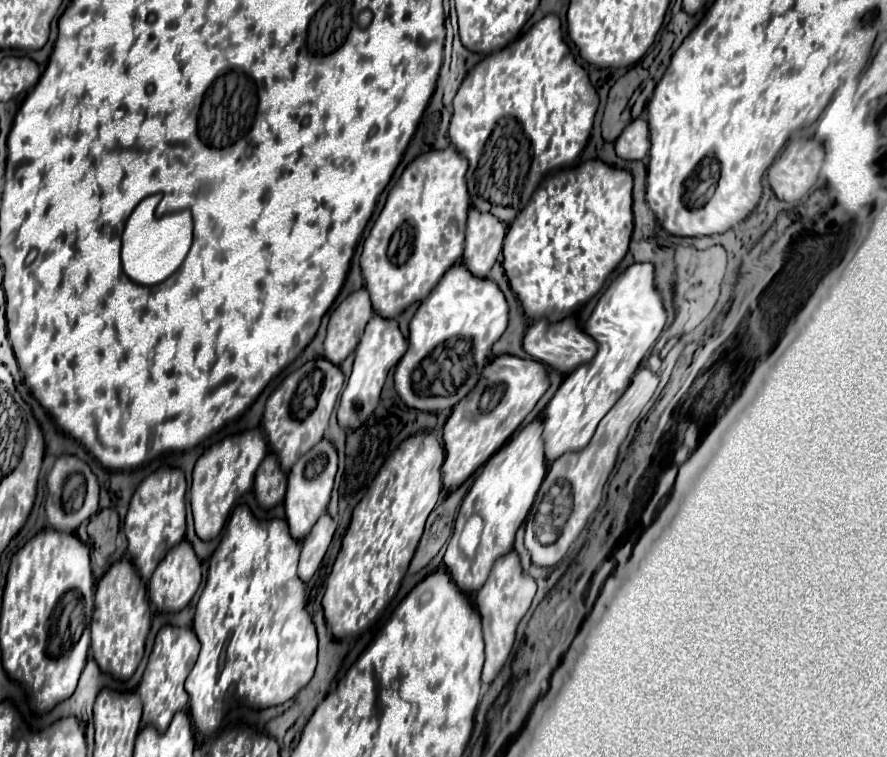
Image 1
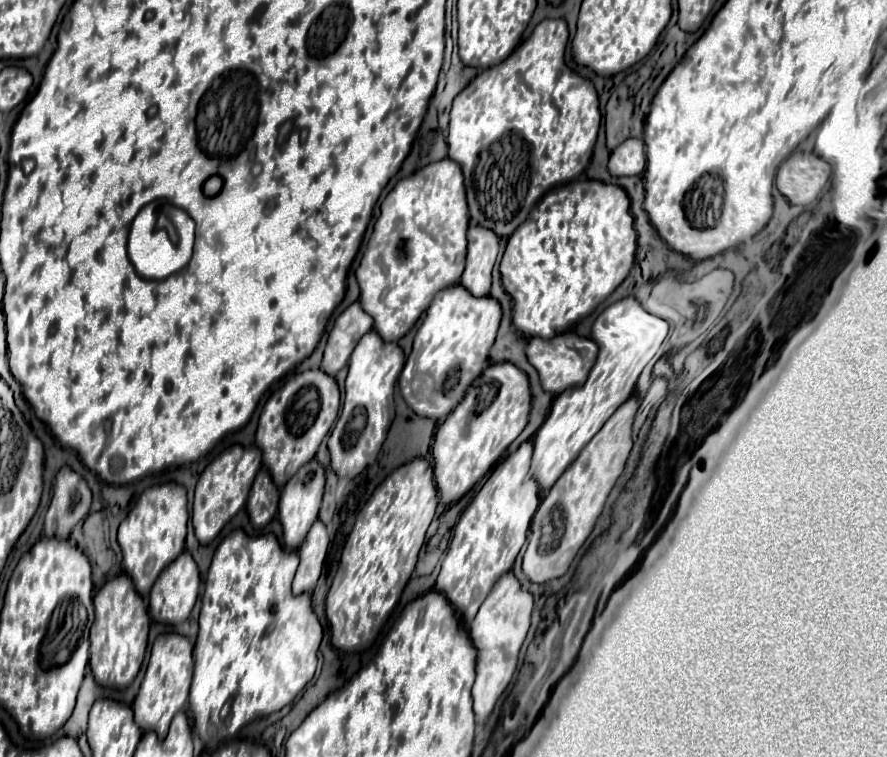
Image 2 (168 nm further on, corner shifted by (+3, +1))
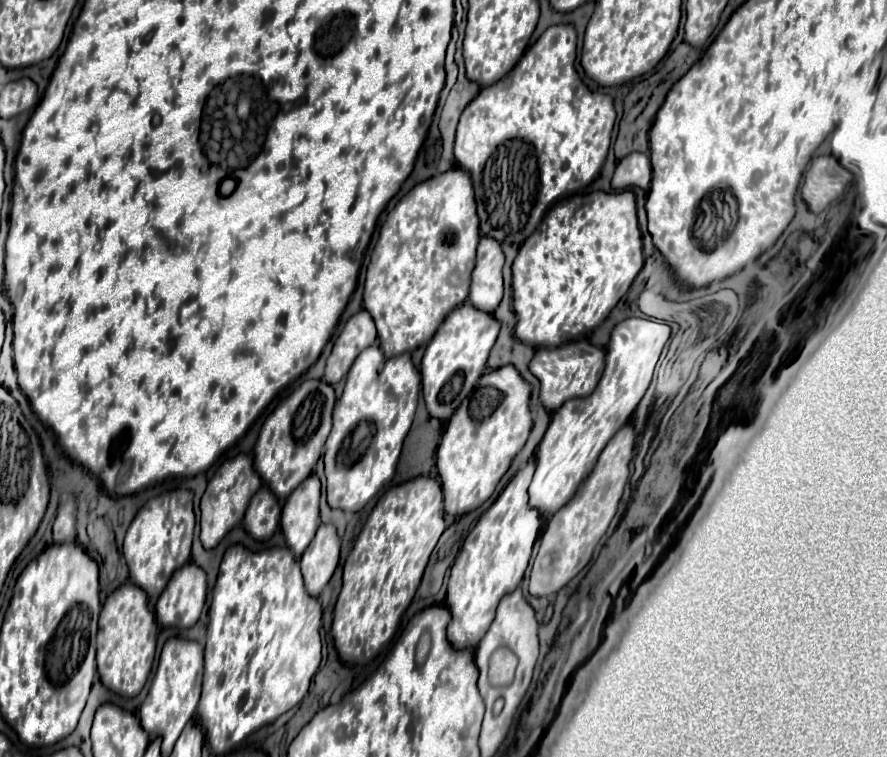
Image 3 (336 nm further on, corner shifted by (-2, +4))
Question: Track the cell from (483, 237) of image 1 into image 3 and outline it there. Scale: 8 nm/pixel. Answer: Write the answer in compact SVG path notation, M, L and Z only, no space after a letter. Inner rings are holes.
M482 236L476 254L476 268L472 272L470 296L468 300L484 310L494 312L502 300L502 266L504 266L504 252L498 240L490 236Z

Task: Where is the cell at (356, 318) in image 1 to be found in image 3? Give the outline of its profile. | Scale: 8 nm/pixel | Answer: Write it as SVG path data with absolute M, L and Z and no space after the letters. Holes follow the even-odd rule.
M360 310L346 322L340 336L336 338L332 354L326 362L324 380L332 386L338 384L348 374L356 356L374 342L376 342L376 326L372 324L372 316Z

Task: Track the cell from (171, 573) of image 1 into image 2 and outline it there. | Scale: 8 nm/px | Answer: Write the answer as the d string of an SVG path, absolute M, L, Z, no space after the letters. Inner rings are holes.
M183 551L183 555L179 555L179 559L175 559L175 563L171 563L163 575L159 575L155 587L151 589L151 617L165 625L183 623L199 597L199 585L199 569L193 557Z

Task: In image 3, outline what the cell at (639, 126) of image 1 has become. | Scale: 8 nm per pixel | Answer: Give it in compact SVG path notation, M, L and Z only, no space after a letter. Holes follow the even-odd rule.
M632 152L622 158L614 170L612 186L618 190L626 190L630 186L638 186L648 190L650 186L650 158L644 152Z

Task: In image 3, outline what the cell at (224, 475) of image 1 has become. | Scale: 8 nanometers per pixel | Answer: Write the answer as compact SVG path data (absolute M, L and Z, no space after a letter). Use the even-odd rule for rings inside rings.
M238 454L232 460L226 460L220 464L214 478L208 482L208 488L200 502L200 510L202 510L200 540L202 540L204 548L214 548L224 538L224 534L228 530L232 530L244 518L248 502L254 496L254 492L260 488L260 484L262 484L262 480L260 480L260 476L256 476L250 456Z

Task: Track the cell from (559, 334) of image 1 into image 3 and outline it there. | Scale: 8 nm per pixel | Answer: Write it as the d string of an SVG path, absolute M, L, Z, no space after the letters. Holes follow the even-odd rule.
M586 338L574 340L572 344L562 344L560 348L538 348L536 356L530 362L530 372L540 380L540 402L546 406L546 410L554 412L570 398L576 396L588 396L604 370L604 350L590 344Z

